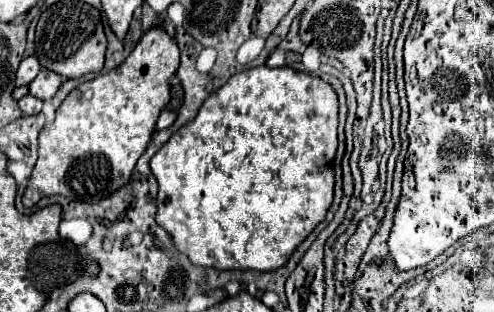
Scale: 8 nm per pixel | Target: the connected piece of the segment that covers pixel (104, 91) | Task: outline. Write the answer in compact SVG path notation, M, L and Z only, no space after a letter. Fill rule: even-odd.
M161 27L145 31L129 57L113 71L81 83L55 113L55 121L39 133L39 159L23 193L23 205L33 207L47 195L63 195L73 201L97 203L129 183L137 159L147 149L161 109L169 103L169 79L179 67L179 47Z

